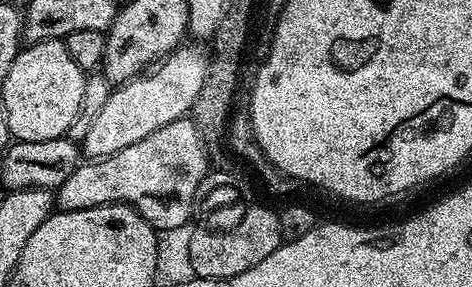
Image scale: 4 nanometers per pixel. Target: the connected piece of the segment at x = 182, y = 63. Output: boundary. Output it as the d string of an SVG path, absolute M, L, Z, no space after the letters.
M183 44L153 68L115 85L111 89L114 91L95 112L86 130L86 139L81 139L81 153L90 160L107 158L120 152L120 148L128 148L128 144L136 144L136 140L144 140L144 136L152 136L156 128L164 128L164 124L172 124L172 120L187 117L207 73L207 55L202 55L194 46Z

